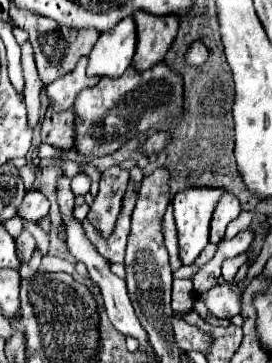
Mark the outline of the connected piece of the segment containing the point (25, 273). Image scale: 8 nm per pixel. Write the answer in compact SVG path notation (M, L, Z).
M38 253L38 255L34 255L34 259L30 261L28 264L21 265L19 269L19 274L21 279L28 279L37 272L40 267L40 262L42 259L42 255Z

